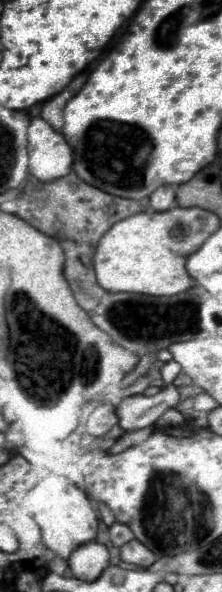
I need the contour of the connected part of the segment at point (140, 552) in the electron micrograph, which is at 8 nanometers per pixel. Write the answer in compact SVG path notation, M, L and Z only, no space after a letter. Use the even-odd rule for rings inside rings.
M132 539L132 541L124 543L120 547L120 557L122 557L124 563L138 565L138 567L148 567L156 559L156 555L146 545L142 545L138 539Z

